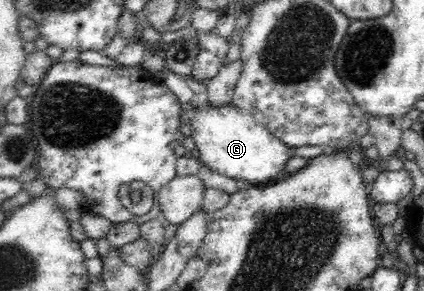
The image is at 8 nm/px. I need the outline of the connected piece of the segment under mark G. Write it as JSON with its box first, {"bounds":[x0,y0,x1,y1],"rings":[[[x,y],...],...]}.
{"bounds":[184,104,293,184],"rings":[[[231,104],[224,106],[197,105],[194,116],[184,115],[200,152],[200,160],[212,170],[228,178],[248,180],[252,184],[271,184],[282,179],[282,168],[293,156],[293,150],[276,138],[250,113]]]}

